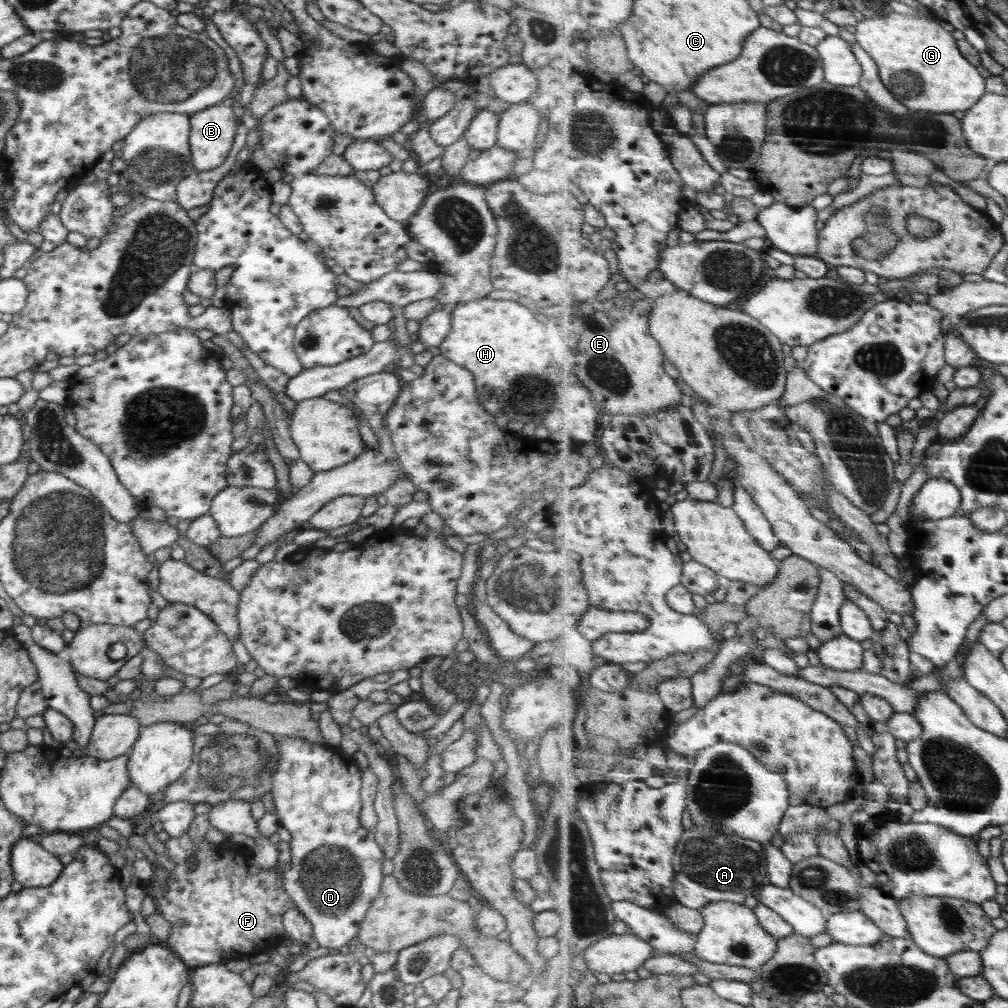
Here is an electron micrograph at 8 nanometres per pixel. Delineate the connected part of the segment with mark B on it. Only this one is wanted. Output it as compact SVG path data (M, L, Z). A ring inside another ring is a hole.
M228 96L221 103L190 115L189 145L191 148L191 161L196 171L212 170L221 165L228 156L237 128L237 117L232 109L232 104L233 99Z

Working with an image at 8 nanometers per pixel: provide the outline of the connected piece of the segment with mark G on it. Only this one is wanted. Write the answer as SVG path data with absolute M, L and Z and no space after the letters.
M892 13L890 16L860 21L855 28L859 43L877 60L881 67L881 79L884 84L902 100L906 106L916 111L953 113L956 110L969 111L976 106L988 92L987 78L980 74L977 65L962 52L959 40L939 23L939 18L922 18L921 16L904 16Z

